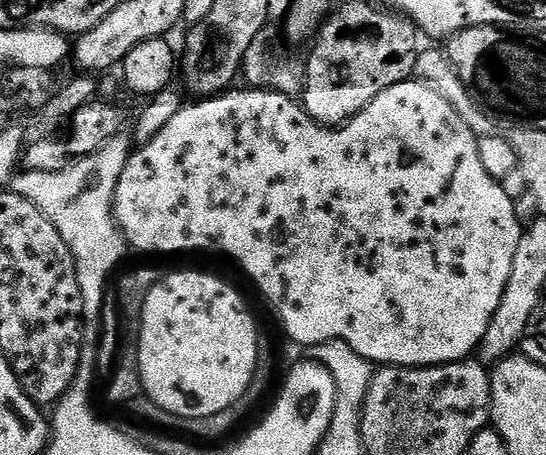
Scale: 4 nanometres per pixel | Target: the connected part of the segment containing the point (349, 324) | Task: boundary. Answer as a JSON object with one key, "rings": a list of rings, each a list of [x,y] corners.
{"rings":[[[410,79],[403,83],[395,83],[395,87],[387,87],[387,91],[375,95],[375,99],[371,99],[368,107],[350,119],[346,125],[326,127],[311,120],[309,112],[292,97],[270,93],[267,89],[237,88],[230,88],[224,93],[218,93],[215,97],[194,100],[192,102],[194,105],[182,104],[178,114],[172,116],[171,121],[149,143],[134,148],[130,152],[129,162],[127,167],[123,167],[123,175],[119,175],[119,183],[115,187],[113,196],[113,218],[116,219],[117,226],[121,229],[121,234],[125,236],[126,242],[132,248],[134,245],[141,253],[189,253],[192,249],[210,249],[213,253],[226,253],[231,260],[241,264],[242,271],[257,284],[258,291],[273,304],[273,309],[277,312],[286,335],[302,347],[322,345],[328,341],[342,341],[347,343],[347,347],[359,351],[359,355],[363,355],[363,359],[367,359],[374,366],[406,369],[420,369],[422,365],[446,365],[472,358],[481,346],[483,335],[487,335],[487,327],[491,327],[491,319],[495,319],[495,311],[499,311],[503,291],[507,291],[507,279],[511,279],[511,262],[515,260],[515,247],[519,247],[523,225],[517,222],[517,209],[513,206],[508,191],[505,190],[506,186],[496,181],[491,175],[487,175],[487,171],[483,171],[483,163],[479,159],[477,146],[478,136],[471,131],[471,127],[467,127],[467,123],[463,123],[463,119],[459,119],[459,111],[455,111],[455,107],[451,107],[451,103],[447,103],[447,99],[439,95],[439,91],[435,91],[423,81]]]}

